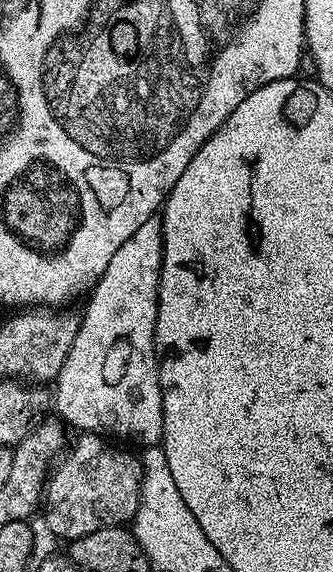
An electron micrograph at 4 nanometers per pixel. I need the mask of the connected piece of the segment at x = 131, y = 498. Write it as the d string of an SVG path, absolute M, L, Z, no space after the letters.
M86 432L78 435L79 439L68 445L65 453L54 463L48 473L41 516L46 520L59 540L74 540L81 536L89 536L89 532L101 532L101 528L110 526L127 526L132 521L141 500L141 480L143 464L138 457L130 454L130 449L119 444L112 444L98 434Z

